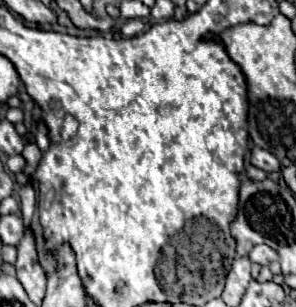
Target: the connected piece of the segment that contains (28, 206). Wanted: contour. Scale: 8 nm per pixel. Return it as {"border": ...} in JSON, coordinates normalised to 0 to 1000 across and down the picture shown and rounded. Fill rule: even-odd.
{"border":[[[108,593],[68,606],[68,658],[74,658],[74,717],[84,749],[101,743],[108,697],[122,678],[122,625],[108,612]]]}

